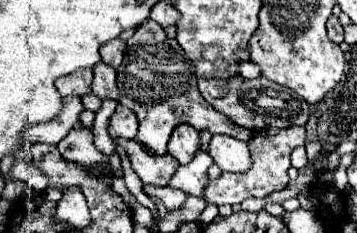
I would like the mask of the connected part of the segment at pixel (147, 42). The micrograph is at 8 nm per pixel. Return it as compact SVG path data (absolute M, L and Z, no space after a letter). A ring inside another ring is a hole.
M146 20L128 40L124 62L116 72L120 90L118 102L134 110L140 122L134 140L146 146L146 150L150 150L152 154L166 154L166 144L178 124L190 124L196 130L208 130L210 134L226 134L242 142L250 142L250 138L254 138L254 130L234 126L224 114L214 110L202 98L196 86L194 64L186 58L178 42L174 38L168 38L162 26L158 26L154 20Z

